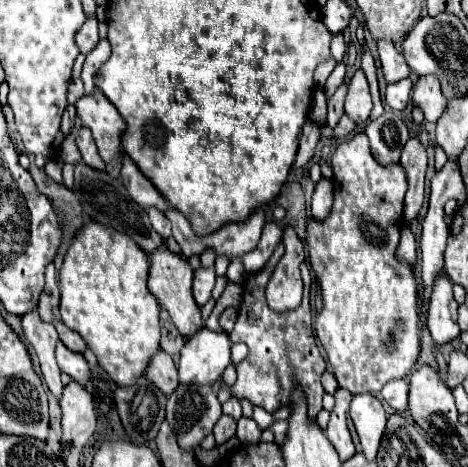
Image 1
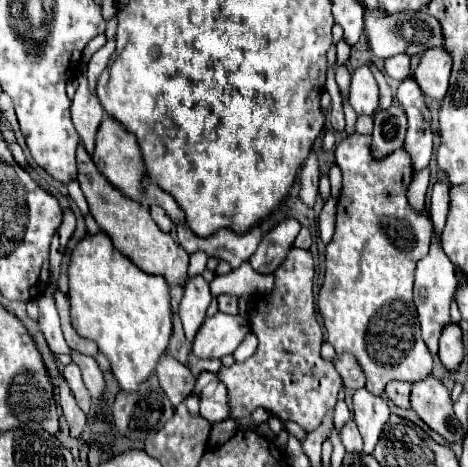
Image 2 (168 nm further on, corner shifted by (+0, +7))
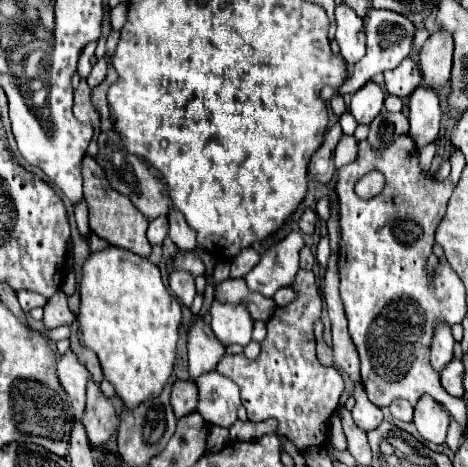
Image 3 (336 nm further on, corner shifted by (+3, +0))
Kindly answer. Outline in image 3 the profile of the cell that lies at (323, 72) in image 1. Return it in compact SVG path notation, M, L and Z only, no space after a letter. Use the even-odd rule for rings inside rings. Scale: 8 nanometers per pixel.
M344 3L336 5L336 41L348 63L360 61L366 53L362 19Z

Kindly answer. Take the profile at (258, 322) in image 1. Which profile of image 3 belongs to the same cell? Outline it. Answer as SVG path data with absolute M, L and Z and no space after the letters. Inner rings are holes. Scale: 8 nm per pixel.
M298 269L290 287L296 297L286 307L276 307L266 321L266 337L262 341L260 355L250 361L244 355L232 355L218 363L216 371L230 377L242 395L248 419L258 423L266 419L278 421L278 433L290 437L300 451L310 447L324 447L328 441L328 419L340 403L344 391L342 375L336 367L324 367L316 359L314 323L320 319L322 299L318 295L316 277L312 271Z

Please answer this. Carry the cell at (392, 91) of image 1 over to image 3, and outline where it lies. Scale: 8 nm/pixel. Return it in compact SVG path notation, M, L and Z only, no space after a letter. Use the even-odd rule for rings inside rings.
M418 87L408 97L408 119L410 119L410 137L416 143L416 149L434 143L440 125L440 101L436 91Z

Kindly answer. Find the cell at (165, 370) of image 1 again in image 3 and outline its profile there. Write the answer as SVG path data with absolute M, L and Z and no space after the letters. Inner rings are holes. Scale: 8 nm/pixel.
M176 379L170 393L170 403L176 417L184 417L196 409L198 401L198 387L192 381Z

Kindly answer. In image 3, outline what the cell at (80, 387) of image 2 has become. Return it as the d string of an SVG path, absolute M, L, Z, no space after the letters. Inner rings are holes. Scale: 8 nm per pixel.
M66 351L66 355L58 361L58 379L68 395L68 405L72 411L72 418L81 421L86 405L86 381L88 371L86 367L76 359L72 351Z

